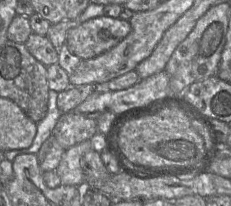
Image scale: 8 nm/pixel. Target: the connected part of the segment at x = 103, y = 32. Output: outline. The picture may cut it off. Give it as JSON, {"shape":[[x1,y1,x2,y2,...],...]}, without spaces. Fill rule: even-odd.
{"shape":[[100,16,68,30,65,45,81,60,94,58,116,46,131,31,129,21]]}

